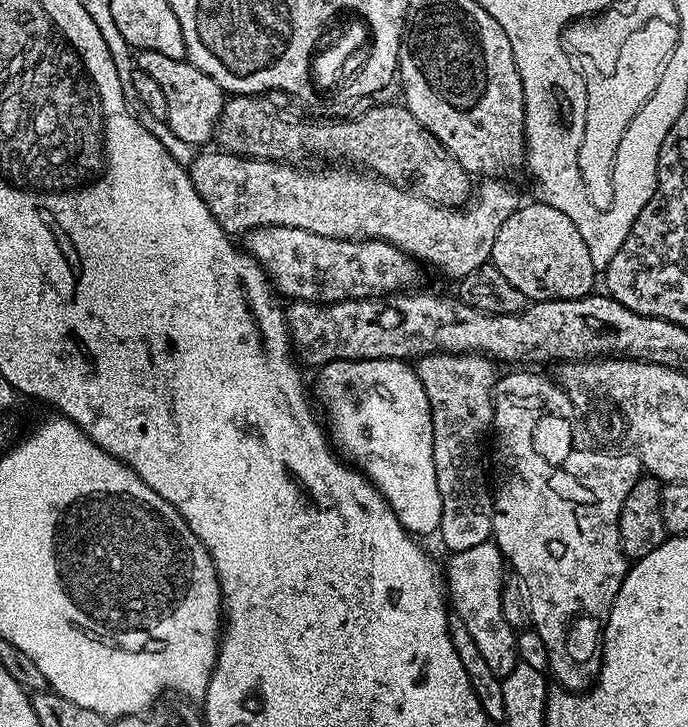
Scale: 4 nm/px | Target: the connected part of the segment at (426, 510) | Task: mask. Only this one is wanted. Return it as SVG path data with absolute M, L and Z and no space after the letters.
M335 360L319 369L316 396L324 407L324 420L328 423L326 436L331 447L341 457L344 455L349 465L357 464L356 468L391 506L402 527L419 537L439 529L442 498L435 474L431 404L417 373L408 366L403 360Z

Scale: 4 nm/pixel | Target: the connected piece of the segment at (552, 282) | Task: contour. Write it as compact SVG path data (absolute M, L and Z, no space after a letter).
M547 202L528 204L517 208L502 223L498 230L498 238L494 238L492 265L500 271L529 301L541 300L582 300L593 291L592 283L596 280L598 269L592 260L592 252L588 249L578 226L562 210L550 206Z

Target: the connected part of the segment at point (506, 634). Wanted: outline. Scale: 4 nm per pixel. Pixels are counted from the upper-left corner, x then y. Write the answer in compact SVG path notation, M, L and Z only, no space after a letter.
M487 542L474 546L473 549L462 550L451 557L448 564L448 588L452 591L450 604L456 607L458 618L463 621L467 628L471 629L473 640L483 661L490 666L493 674L499 678L508 676L515 670L518 663L517 637L518 632L511 619L504 615L504 568L506 572L506 560L495 543Z

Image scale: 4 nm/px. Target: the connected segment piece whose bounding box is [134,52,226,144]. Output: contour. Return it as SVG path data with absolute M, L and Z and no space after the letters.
M140 52L134 60L135 67L141 68L166 94L168 119L166 127L184 144L204 144L217 135L220 116L224 113L226 93L219 88L202 70L198 70L187 59L166 58L166 54Z

